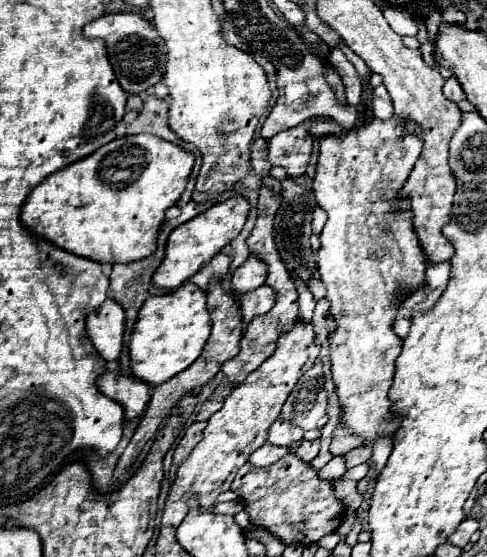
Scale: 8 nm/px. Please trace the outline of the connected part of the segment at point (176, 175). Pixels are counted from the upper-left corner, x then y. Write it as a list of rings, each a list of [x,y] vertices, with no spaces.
[[[151,134],[117,138],[35,186],[21,208],[21,222],[31,234],[81,258],[101,264],[143,260],[155,252],[165,210],[181,198],[193,164],[189,152]]]

